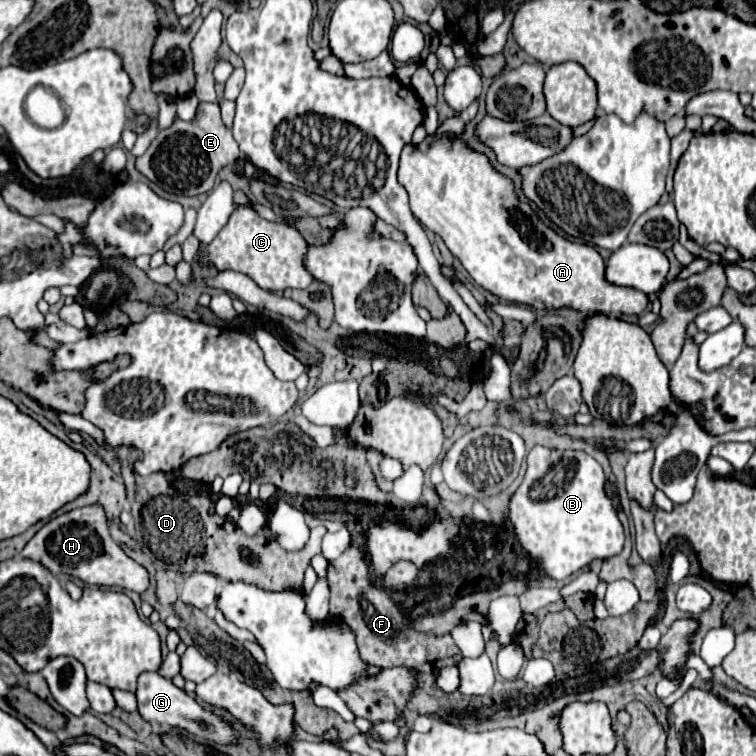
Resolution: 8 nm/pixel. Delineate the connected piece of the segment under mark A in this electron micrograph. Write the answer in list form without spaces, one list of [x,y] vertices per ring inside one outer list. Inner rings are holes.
[[[472,103],[472,105],[470,105],[468,109],[464,109],[462,113],[454,115],[454,117],[446,117],[446,119],[438,125],[436,133],[424,137],[422,143],[418,143],[418,145],[412,145],[412,143],[404,145],[404,153],[400,155],[398,181],[400,181],[400,185],[402,185],[402,187],[408,191],[408,195],[410,195],[410,209],[412,209],[412,213],[416,215],[416,219],[418,219],[426,229],[430,229],[430,231],[434,231],[436,235],[440,235],[442,241],[446,243],[446,247],[450,249],[450,253],[460,259],[460,263],[462,263],[464,269],[470,273],[470,277],[472,277],[478,285],[482,285],[486,291],[490,291],[492,295],[496,295],[496,297],[502,299],[502,301],[512,301],[512,303],[520,303],[520,305],[530,305],[530,307],[534,307],[534,309],[562,309],[562,307],[568,307],[568,309],[576,309],[576,311],[582,311],[582,313],[604,313],[604,315],[614,315],[614,317],[618,317],[618,315],[640,315],[640,313],[644,313],[646,307],[648,307],[648,297],[646,297],[644,293],[640,293],[638,289],[620,287],[620,285],[608,283],[606,277],[604,277],[604,259],[602,259],[602,255],[596,251],[596,247],[586,245],[586,243],[574,243],[574,241],[570,241],[566,237],[558,235],[558,233],[551,228],[546,227],[543,222],[536,223],[536,221],[532,221],[536,224],[536,229],[530,229],[530,231],[528,231],[528,233],[536,233],[536,239],[534,239],[536,243],[532,243],[530,239],[528,239],[528,241],[522,239],[522,233],[516,229],[516,225],[514,225],[514,221],[512,221],[512,211],[517,209],[517,211],[522,213],[525,217],[528,217],[528,219],[541,220],[531,208],[530,203],[525,202],[523,206],[520,204],[518,193],[516,193],[516,189],[514,189],[514,181],[508,179],[506,175],[498,173],[498,171],[492,167],[490,159],[488,159],[484,153],[478,153],[478,151],[470,149],[470,147],[464,143],[464,139],[462,139],[464,129],[466,129],[466,125],[476,117],[476,111],[478,111],[478,103]]]

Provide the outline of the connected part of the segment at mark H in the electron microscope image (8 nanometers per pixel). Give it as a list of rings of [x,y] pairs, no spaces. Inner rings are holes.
[[[100,505],[72,509],[60,517],[54,517],[26,543],[20,555],[24,559],[32,559],[44,565],[54,575],[68,573],[88,585],[106,585],[106,587],[118,585],[136,593],[142,593],[148,587],[146,569],[140,567],[136,561],[132,561],[130,557],[126,557],[120,545],[116,545],[114,539],[110,537],[106,515],[100,509]]]

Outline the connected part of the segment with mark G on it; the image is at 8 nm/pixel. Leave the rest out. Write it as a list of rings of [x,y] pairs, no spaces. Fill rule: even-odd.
[[[140,673],[138,677],[138,687],[136,687],[136,701],[138,701],[138,711],[140,715],[152,723],[152,725],[162,725],[162,727],[182,727],[190,735],[198,735],[204,739],[210,739],[214,743],[234,743],[238,739],[238,731],[220,719],[216,713],[210,709],[202,707],[196,699],[188,697],[182,689],[178,689],[170,679],[164,679],[160,673]]]

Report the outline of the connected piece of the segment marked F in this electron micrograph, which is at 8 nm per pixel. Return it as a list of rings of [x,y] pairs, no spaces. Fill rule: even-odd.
[[[348,547],[328,565],[328,585],[330,613],[346,619],[350,629],[356,633],[356,645],[364,663],[380,669],[404,665],[420,673],[438,673],[440,669],[462,661],[462,653],[450,635],[436,637],[430,633],[416,633],[396,603],[384,595],[376,595],[376,589],[368,589],[368,563],[358,547]]]

